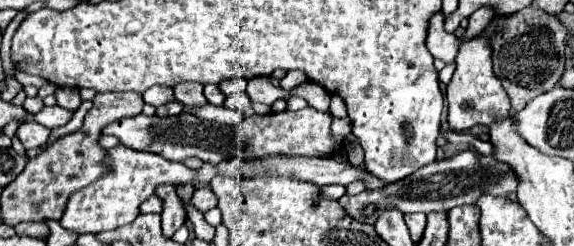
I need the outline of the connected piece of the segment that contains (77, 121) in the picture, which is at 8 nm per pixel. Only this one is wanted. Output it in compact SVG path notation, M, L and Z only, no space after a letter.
M83 101L82 105L80 105L78 110L74 113L72 119L66 125L55 128L51 131L50 137L46 145L53 143L54 141L56 141L56 139L63 135L72 133L80 129L83 124L84 115L86 115L86 113L92 108L92 106L92 101Z

